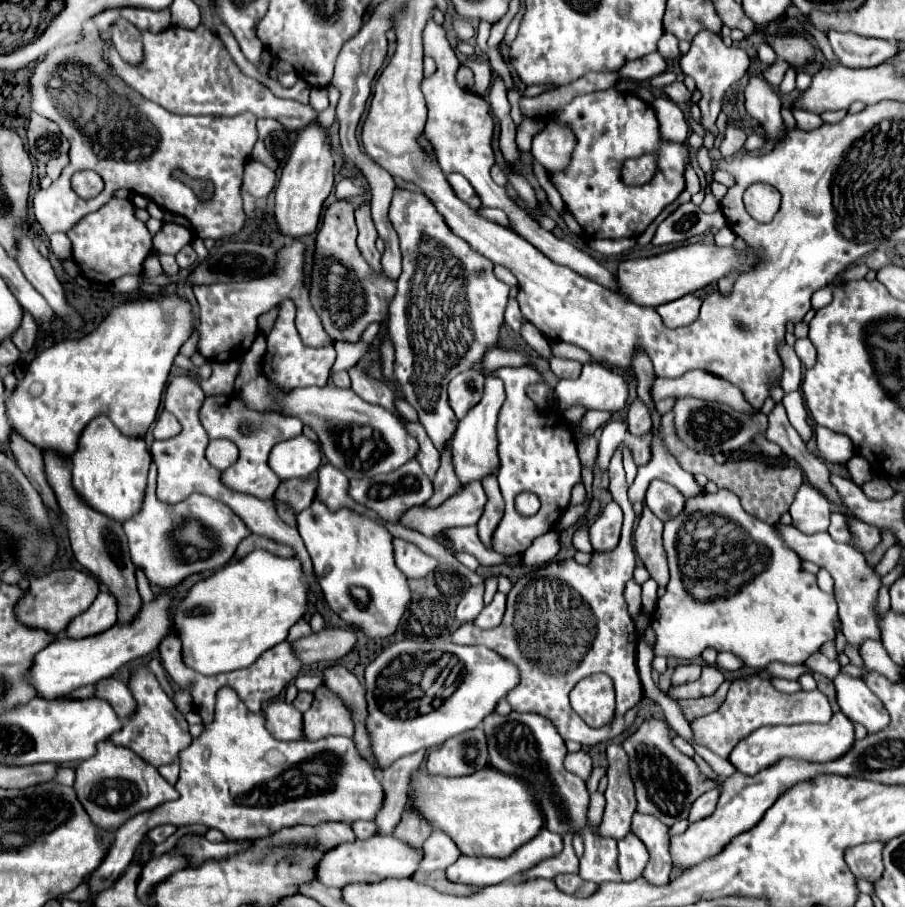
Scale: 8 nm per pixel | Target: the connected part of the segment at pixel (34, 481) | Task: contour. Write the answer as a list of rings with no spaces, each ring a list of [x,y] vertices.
[[[11,431],[11,451],[15,455],[15,461],[19,465],[19,469],[27,475],[27,479],[31,481],[31,485],[39,491],[43,503],[55,511],[59,511],[57,499],[45,479],[45,467],[43,467],[43,453],[39,447],[31,445],[27,439],[23,439],[17,431]]]

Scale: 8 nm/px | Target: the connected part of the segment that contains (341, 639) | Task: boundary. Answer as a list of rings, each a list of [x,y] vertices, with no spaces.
[[[331,627],[331,629],[323,629],[319,633],[313,633],[309,637],[295,641],[293,649],[305,665],[319,663],[319,661],[335,663],[353,649],[355,641],[357,637],[353,629]]]

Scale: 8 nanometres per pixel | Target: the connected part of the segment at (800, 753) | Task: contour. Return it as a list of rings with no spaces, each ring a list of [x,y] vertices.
[[[835,713],[829,723],[825,725],[775,725],[775,727],[761,727],[741,739],[741,743],[735,745],[735,751],[727,757],[729,763],[743,775],[755,775],[761,769],[771,767],[781,757],[795,757],[795,759],[807,759],[807,761],[827,761],[837,759],[855,743],[853,735],[853,723],[843,715]]]

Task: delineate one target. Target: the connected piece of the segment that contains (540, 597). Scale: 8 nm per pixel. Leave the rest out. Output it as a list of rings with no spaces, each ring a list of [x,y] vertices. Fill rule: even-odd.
[[[623,447],[617,449],[609,465],[609,491],[625,513],[619,547],[609,553],[593,553],[589,565],[565,559],[527,571],[507,595],[507,625],[501,623],[495,629],[479,629],[473,623],[465,623],[451,635],[451,641],[457,645],[485,645],[505,659],[511,659],[521,671],[519,687],[505,697],[513,711],[539,713],[555,725],[565,741],[571,739],[587,747],[621,735],[625,729],[625,711],[643,697],[643,685],[635,663],[639,633],[623,599],[625,581],[633,577],[635,569],[635,551],[631,543],[635,513],[627,497],[629,485],[625,481],[621,449]],[[595,673],[605,673],[613,679],[617,699],[613,721],[597,729],[589,727],[569,705],[569,691],[581,679]]]

